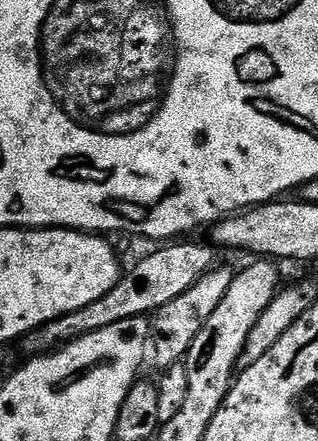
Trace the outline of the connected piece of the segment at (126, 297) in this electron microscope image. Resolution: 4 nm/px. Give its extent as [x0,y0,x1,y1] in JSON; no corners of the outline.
[25,241,217,353]

